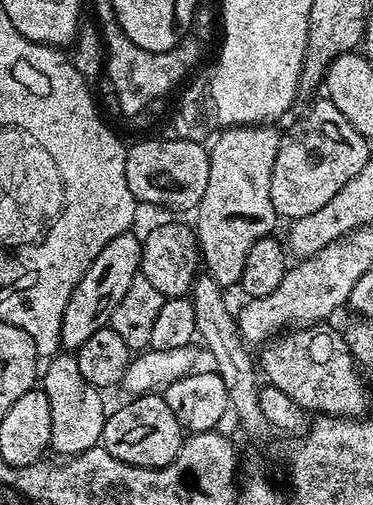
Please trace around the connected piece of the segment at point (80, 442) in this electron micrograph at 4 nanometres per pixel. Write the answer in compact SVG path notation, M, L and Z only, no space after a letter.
M59 351L58 355L49 357L47 366L40 376L41 391L46 393L48 398L48 406L52 406L52 438L50 439L50 448L59 452L59 457L69 458L79 456L84 450L95 447L102 439L102 431L106 425L108 415L108 407L102 401L103 393L88 382L88 378L84 378L84 374L80 374L80 366L78 365L77 355L71 354L69 351Z

